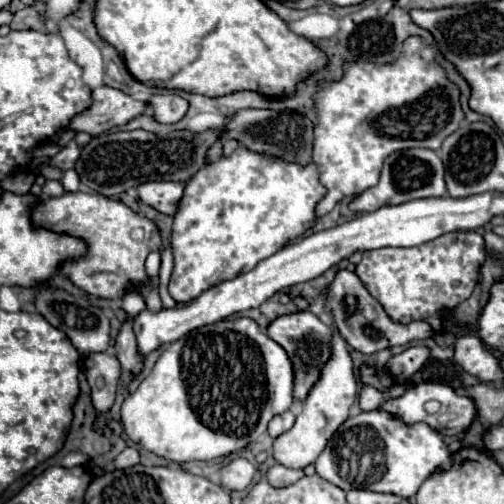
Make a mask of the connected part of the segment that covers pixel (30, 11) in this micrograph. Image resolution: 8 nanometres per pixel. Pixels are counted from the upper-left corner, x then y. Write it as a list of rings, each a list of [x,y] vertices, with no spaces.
[[[25,7],[13,15],[13,31],[43,31],[43,19],[35,7]]]

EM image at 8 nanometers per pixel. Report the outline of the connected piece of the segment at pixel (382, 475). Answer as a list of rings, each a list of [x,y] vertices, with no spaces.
[[[377,409],[349,417],[339,427],[317,459],[317,473],[345,491],[367,489],[411,499],[417,495],[427,475],[451,467],[451,455],[443,437],[429,425],[417,423],[407,427],[401,419]]]

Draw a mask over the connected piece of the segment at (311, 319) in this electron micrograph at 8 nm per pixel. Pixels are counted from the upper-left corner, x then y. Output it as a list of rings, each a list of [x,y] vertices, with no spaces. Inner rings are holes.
[[[297,311],[291,315],[279,315],[277,319],[273,319],[271,325],[267,327],[267,335],[287,351],[291,365],[295,367],[295,401],[303,401],[309,395],[311,387],[319,381],[319,371],[323,371],[325,361],[329,359],[329,353],[331,353],[329,341],[333,337],[333,329],[321,323],[313,313]]]

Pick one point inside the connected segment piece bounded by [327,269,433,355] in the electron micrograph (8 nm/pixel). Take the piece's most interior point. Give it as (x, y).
(364, 325)

